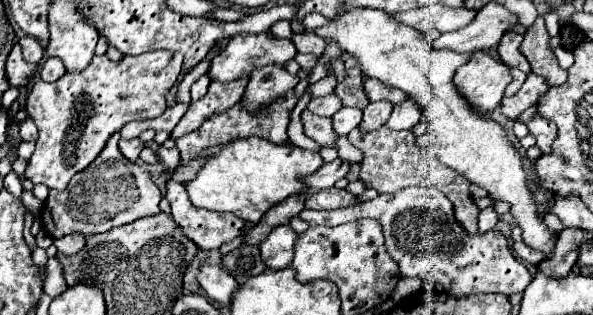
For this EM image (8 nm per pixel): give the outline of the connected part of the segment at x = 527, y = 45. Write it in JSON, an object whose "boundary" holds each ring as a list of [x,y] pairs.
{"boundary":[[[537,16],[533,26],[529,26],[521,44],[521,52],[529,60],[531,70],[543,76],[551,86],[559,86],[567,80],[567,70],[557,64],[557,58],[549,48],[549,32],[545,28],[543,16]]]}

